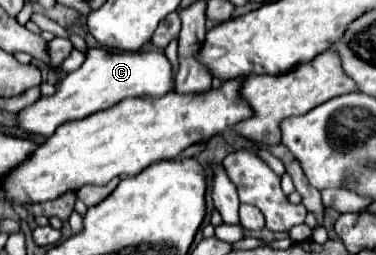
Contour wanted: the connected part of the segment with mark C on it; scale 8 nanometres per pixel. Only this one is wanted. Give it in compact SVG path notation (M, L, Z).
M87 48L83 66L67 74L53 96L41 96L35 104L19 112L17 126L33 136L47 138L59 124L83 120L99 110L111 108L123 98L163 96L173 90L173 66L163 52L113 52L107 48Z

